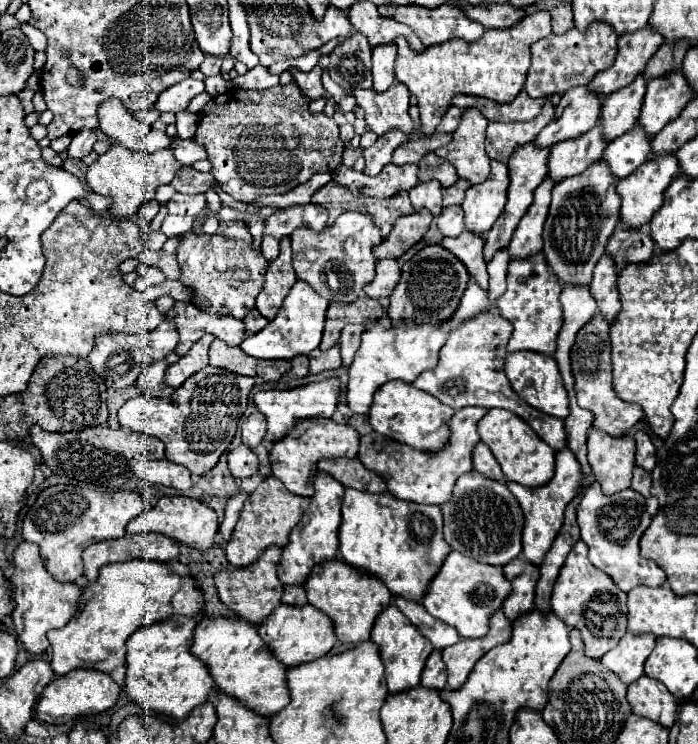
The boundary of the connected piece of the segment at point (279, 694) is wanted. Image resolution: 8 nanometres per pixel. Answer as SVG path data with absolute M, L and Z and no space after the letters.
M205 618L195 628L191 652L209 666L219 690L239 698L239 702L261 716L273 716L289 702L287 666L283 666L283 662L271 654L257 630L259 626L247 622L245 618Z

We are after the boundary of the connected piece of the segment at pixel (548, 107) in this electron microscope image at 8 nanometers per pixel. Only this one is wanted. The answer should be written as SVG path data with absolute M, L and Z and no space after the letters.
M547 98L541 114L535 116L531 122L507 122L507 124L489 122L487 140L485 140L485 150L487 150L489 158L507 162L511 152L519 144L527 144L527 142L535 140L535 134L539 134L539 130L543 126L547 126L547 122L551 122L553 116L555 116L555 106Z

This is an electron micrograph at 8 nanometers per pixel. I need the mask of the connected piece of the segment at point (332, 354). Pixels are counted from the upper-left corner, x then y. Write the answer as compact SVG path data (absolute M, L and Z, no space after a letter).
M335 344L335 346L333 346L331 350L327 350L327 352L321 352L319 348L315 348L315 350L309 354L309 360L311 360L311 368L309 368L311 374L319 374L319 372L323 372L323 370L339 368L339 366L341 366L339 344Z

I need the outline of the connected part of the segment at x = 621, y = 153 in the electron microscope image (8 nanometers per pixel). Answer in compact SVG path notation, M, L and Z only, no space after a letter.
M637 122L631 130L627 130L627 134L623 134L623 138L615 138L615 142L609 142L603 158L617 178L625 178L649 158L651 140L653 138Z

